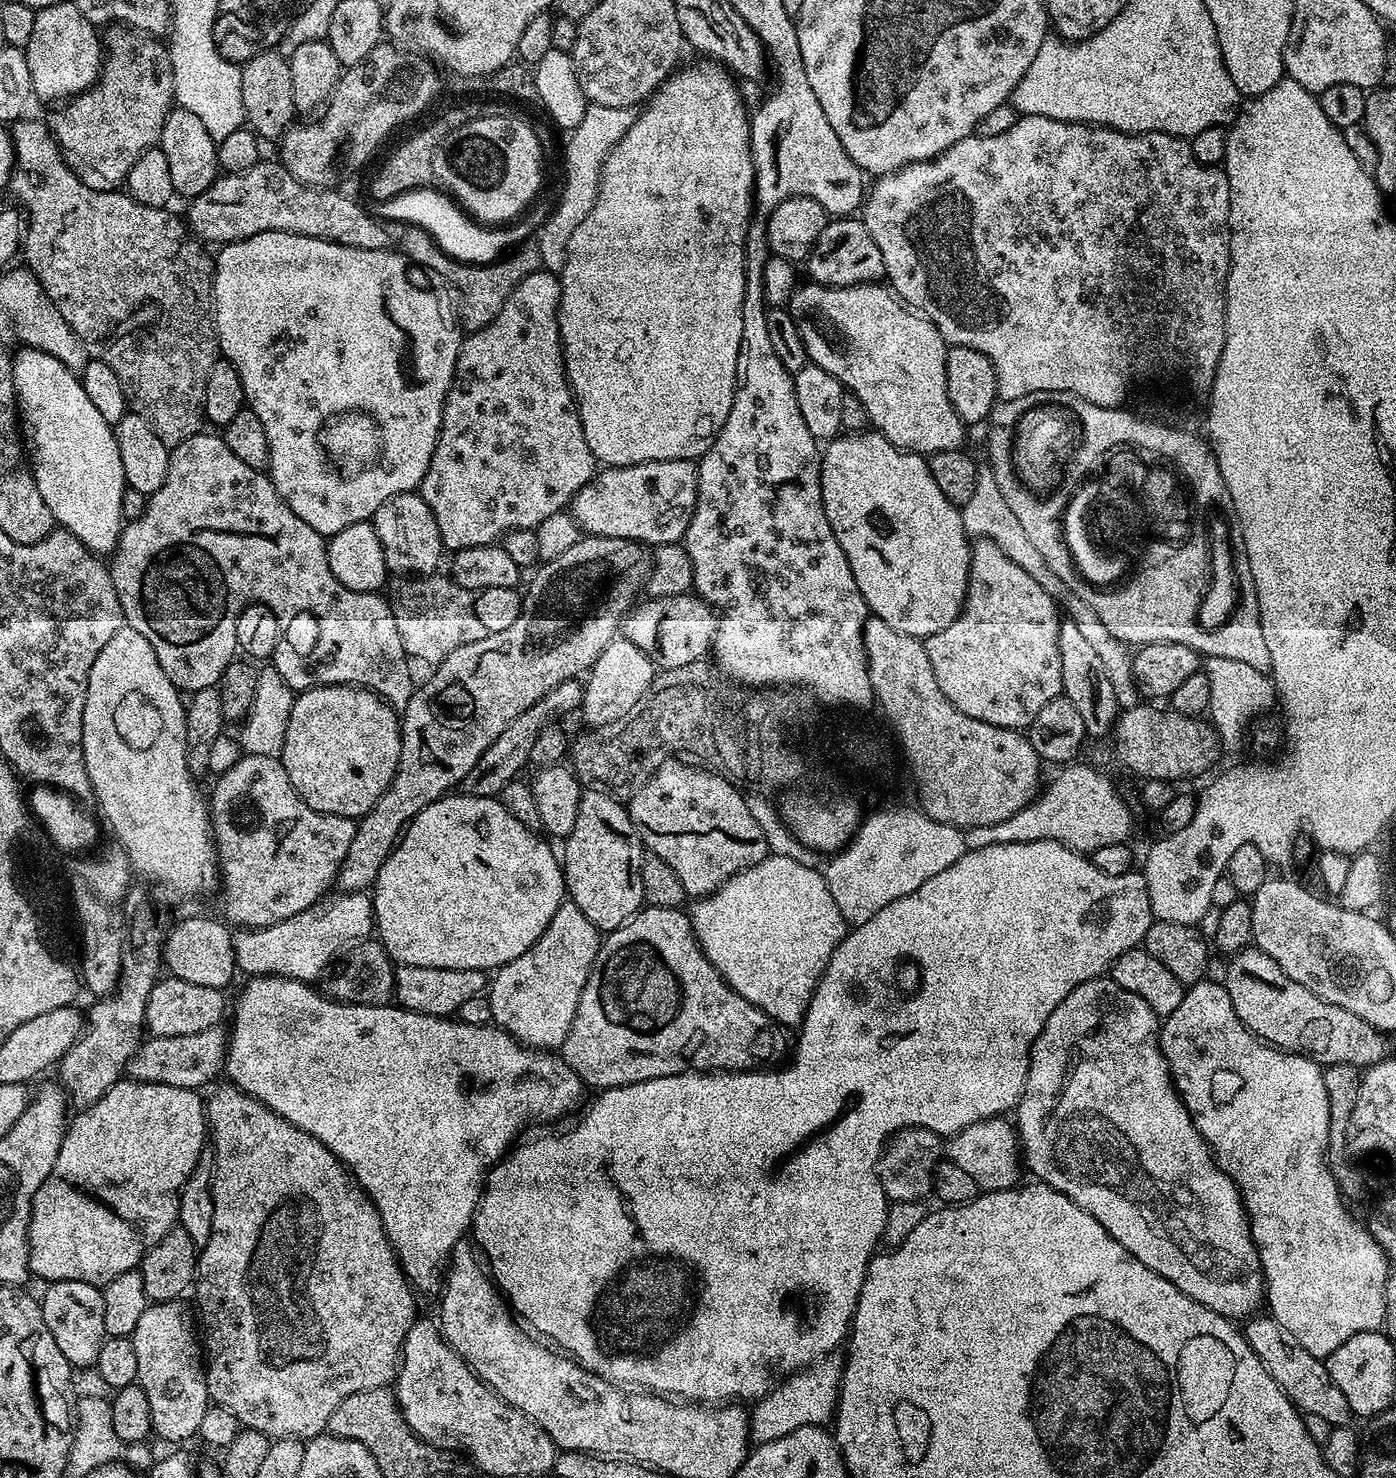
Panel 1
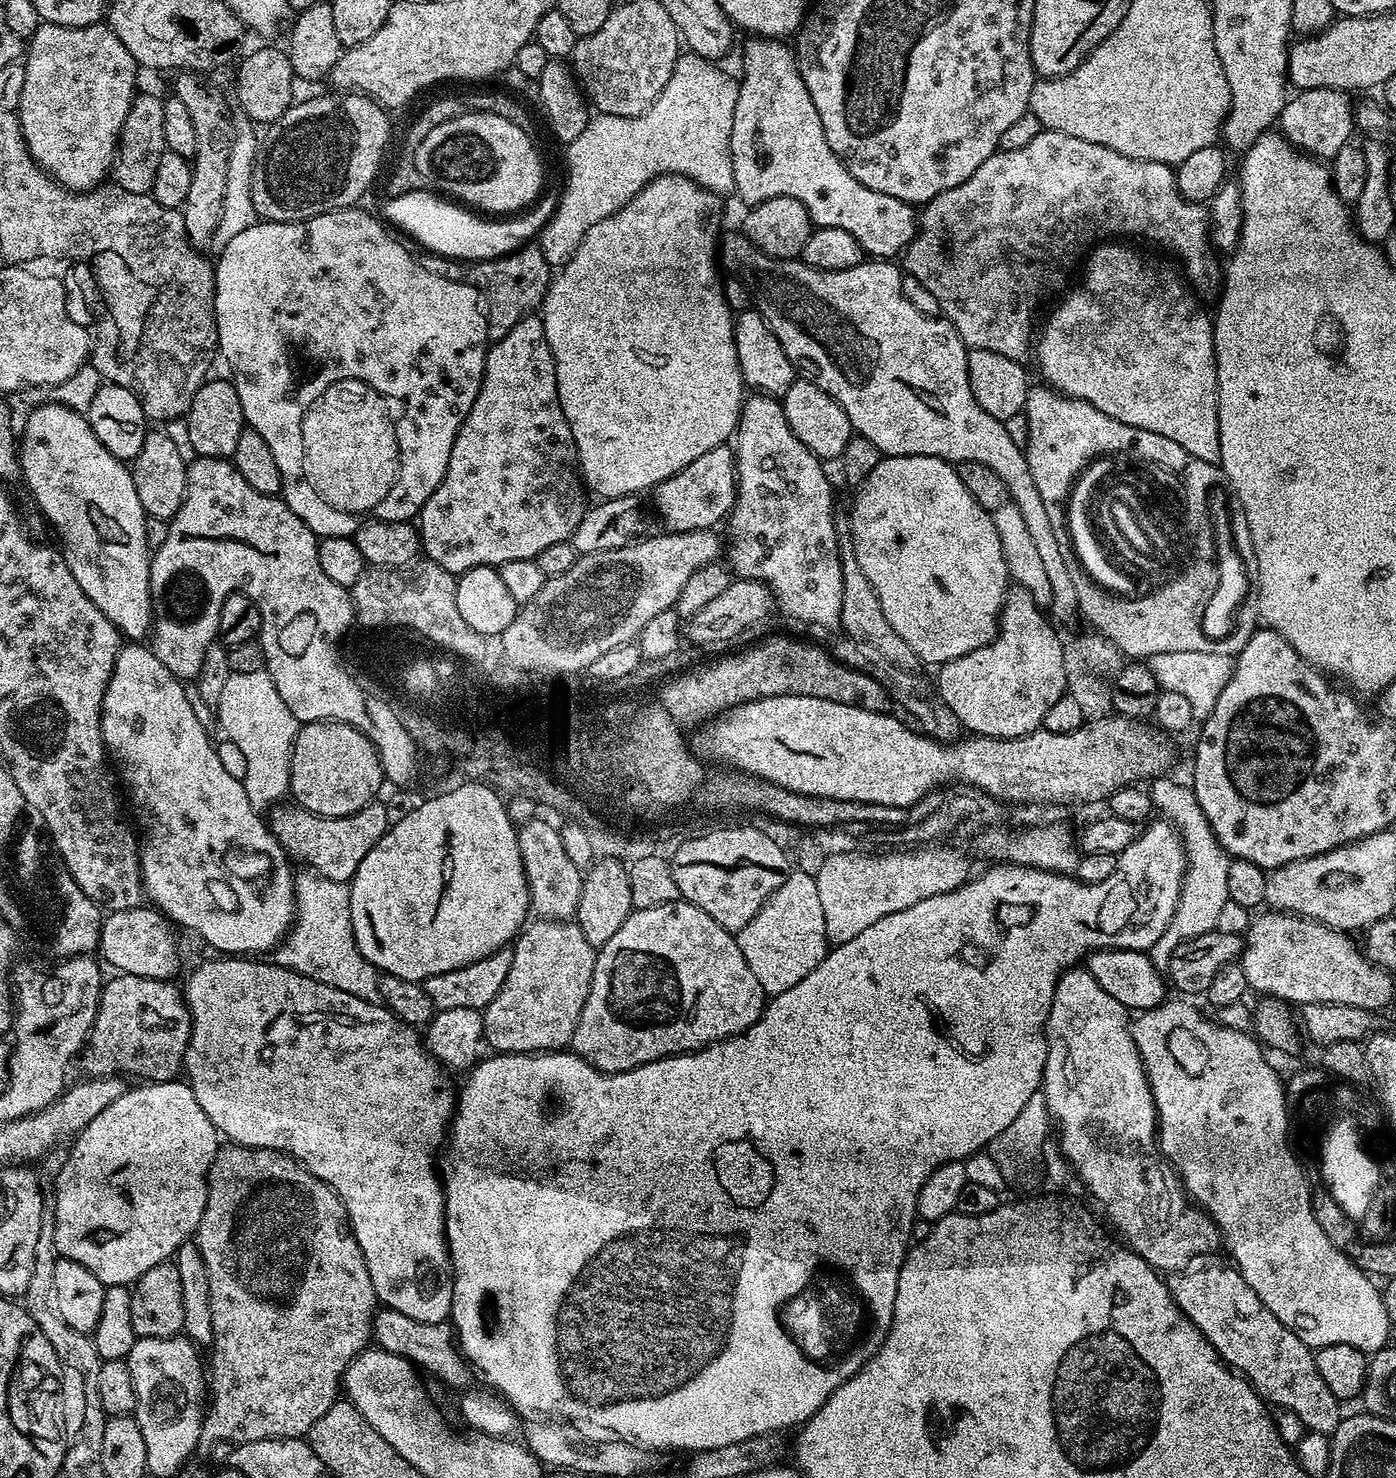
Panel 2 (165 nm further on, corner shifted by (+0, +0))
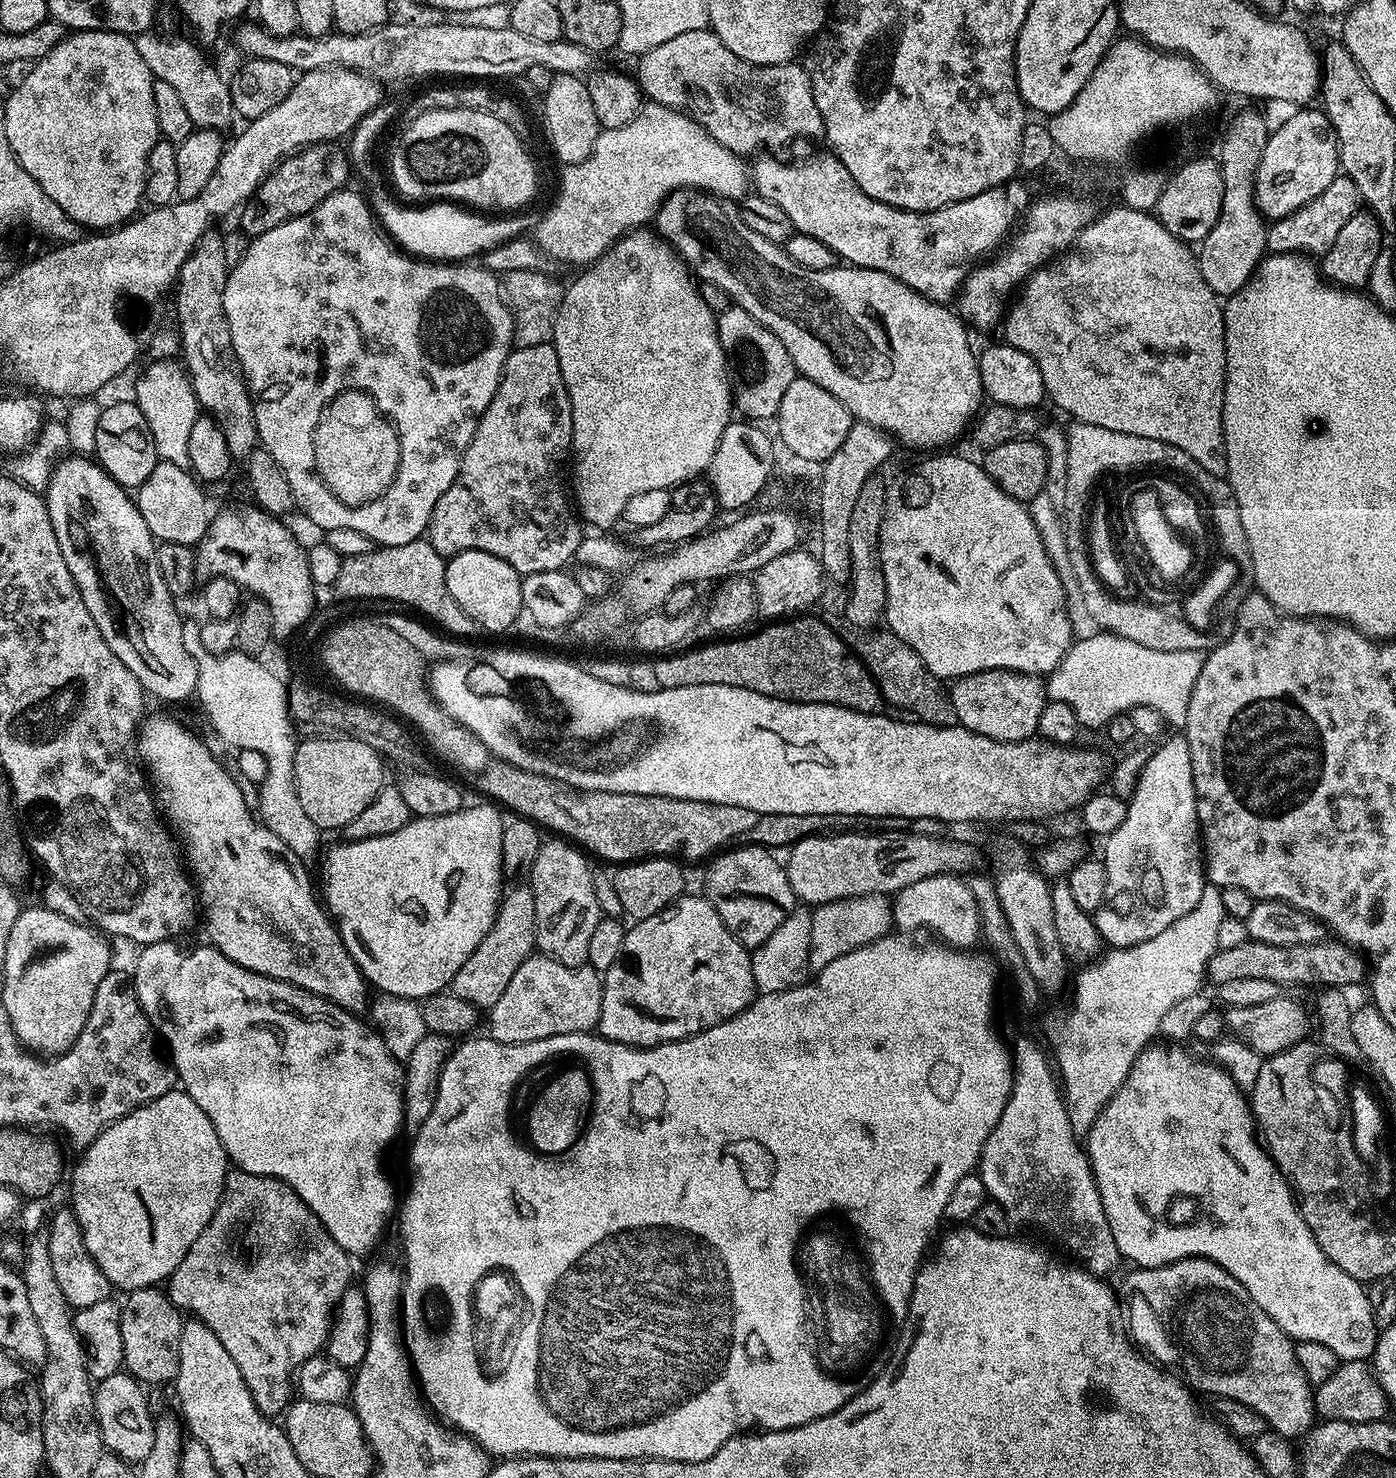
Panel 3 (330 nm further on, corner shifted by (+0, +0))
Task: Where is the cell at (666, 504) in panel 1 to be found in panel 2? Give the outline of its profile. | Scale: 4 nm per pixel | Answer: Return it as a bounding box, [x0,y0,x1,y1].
[654,446,736,532]

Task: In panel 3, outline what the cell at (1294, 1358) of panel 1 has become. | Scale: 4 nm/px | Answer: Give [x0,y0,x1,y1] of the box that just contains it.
[1124,1258,1317,1438]

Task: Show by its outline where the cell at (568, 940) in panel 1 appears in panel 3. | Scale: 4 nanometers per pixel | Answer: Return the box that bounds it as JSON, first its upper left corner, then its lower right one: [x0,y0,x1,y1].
[487,954,602,1044]

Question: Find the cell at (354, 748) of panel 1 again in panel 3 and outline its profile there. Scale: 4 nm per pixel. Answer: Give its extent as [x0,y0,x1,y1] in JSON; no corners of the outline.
[294,734,385,830]

